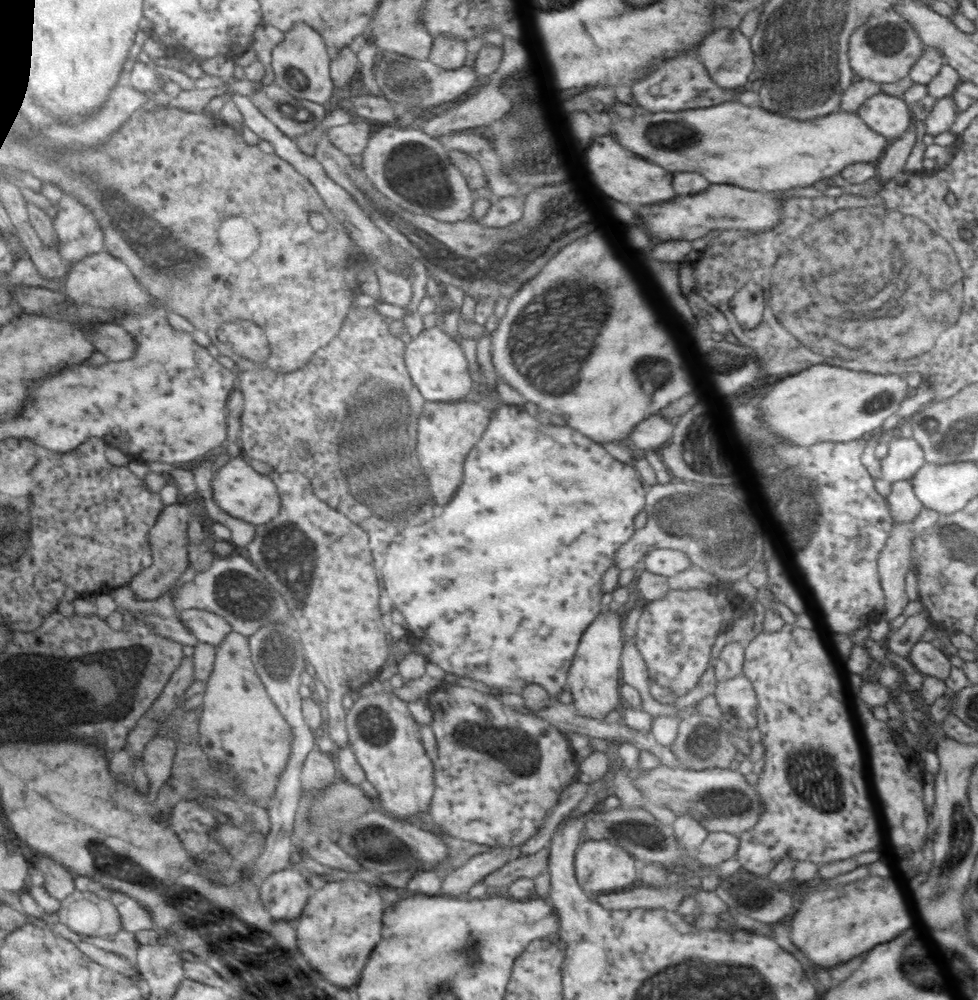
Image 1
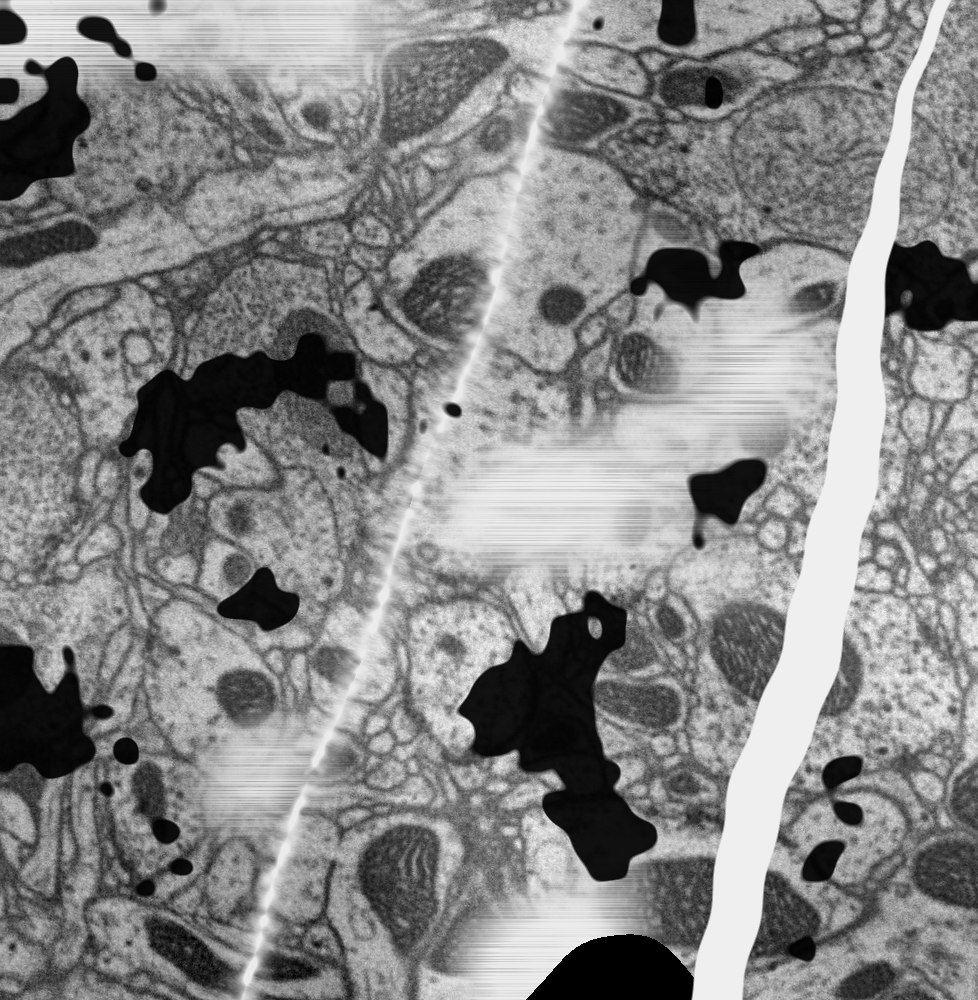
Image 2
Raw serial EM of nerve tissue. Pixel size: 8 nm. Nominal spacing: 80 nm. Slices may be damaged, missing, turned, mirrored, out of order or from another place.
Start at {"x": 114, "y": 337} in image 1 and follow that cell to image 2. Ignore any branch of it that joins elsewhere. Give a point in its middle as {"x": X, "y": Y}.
{"x": 89, "y": 300}

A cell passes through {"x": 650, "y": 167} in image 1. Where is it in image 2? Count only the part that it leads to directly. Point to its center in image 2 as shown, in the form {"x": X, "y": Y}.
{"x": 600, "y": 66}

